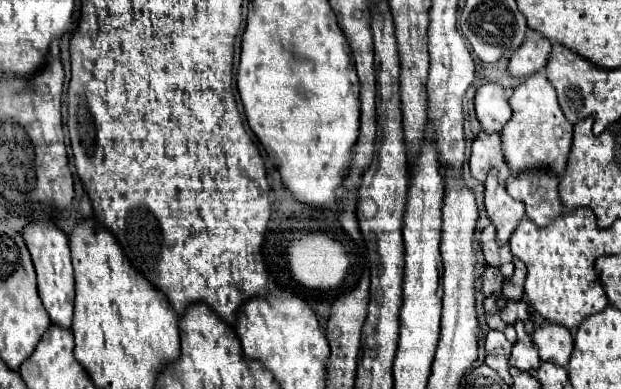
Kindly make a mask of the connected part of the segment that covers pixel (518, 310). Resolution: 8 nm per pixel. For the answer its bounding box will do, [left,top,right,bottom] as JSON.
[499,301,533,333]

